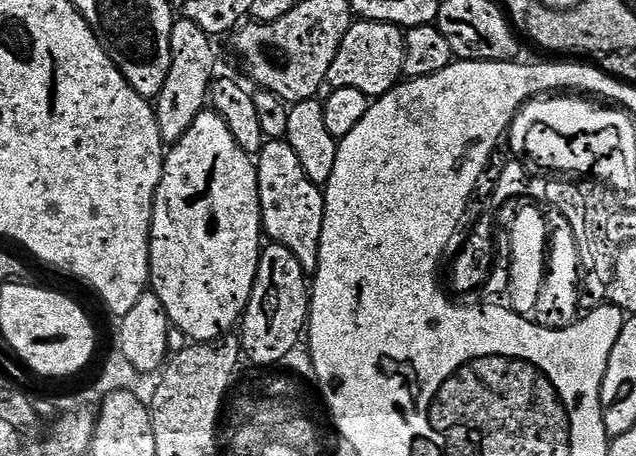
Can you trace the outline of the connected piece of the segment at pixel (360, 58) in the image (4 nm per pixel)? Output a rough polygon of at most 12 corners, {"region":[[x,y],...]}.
{"region":[[358,20],[328,66],[331,89],[377,98],[403,79],[403,29]]}

